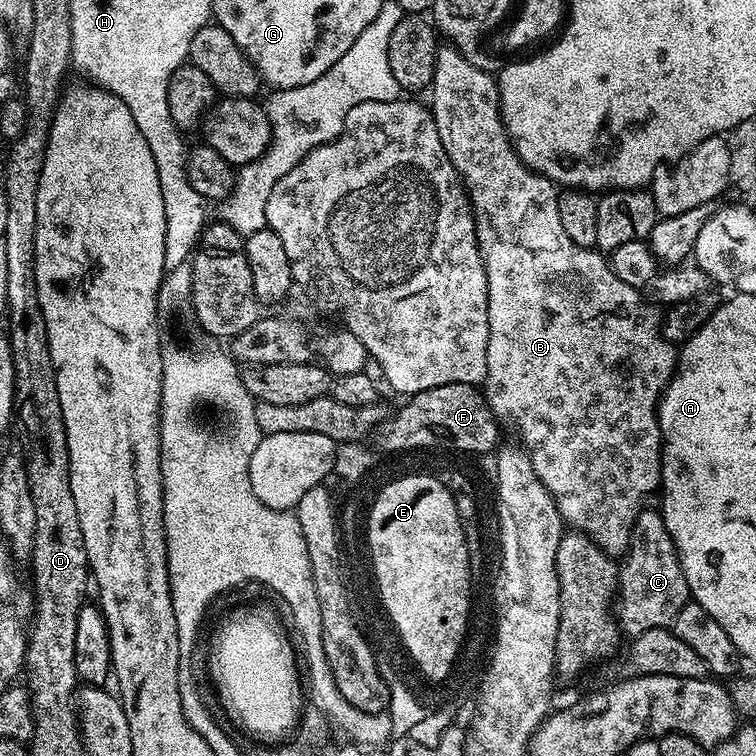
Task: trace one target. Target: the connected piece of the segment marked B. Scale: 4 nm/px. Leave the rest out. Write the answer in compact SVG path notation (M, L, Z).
M440 46L436 50L436 69L430 85L431 92L430 111L438 126L438 138L442 138L442 150L446 150L450 162L455 166L467 195L474 198L476 244L484 260L488 287L488 349L486 350L486 378L482 385L484 399L487 400L490 410L497 418L501 421L512 419L516 423L516 428L520 431L519 443L532 459L534 474L538 474L538 478L550 490L565 525L585 532L609 556L623 557L632 540L632 527L635 526L643 509L643 496L648 491L657 491L660 487L662 445L658 409L664 388L672 381L672 374L676 371L677 349L673 341L667 340L663 334L661 313L659 311L656 313L657 309L647 299L644 301L640 297L641 289L622 282L622 278L614 274L611 263L599 251L570 242L566 230L562 230L556 205L557 185L539 172L533 172L520 161L514 141L504 128L504 120L500 117L500 86L497 77L493 73L478 70L478 66L466 62L466 58L458 49Z

